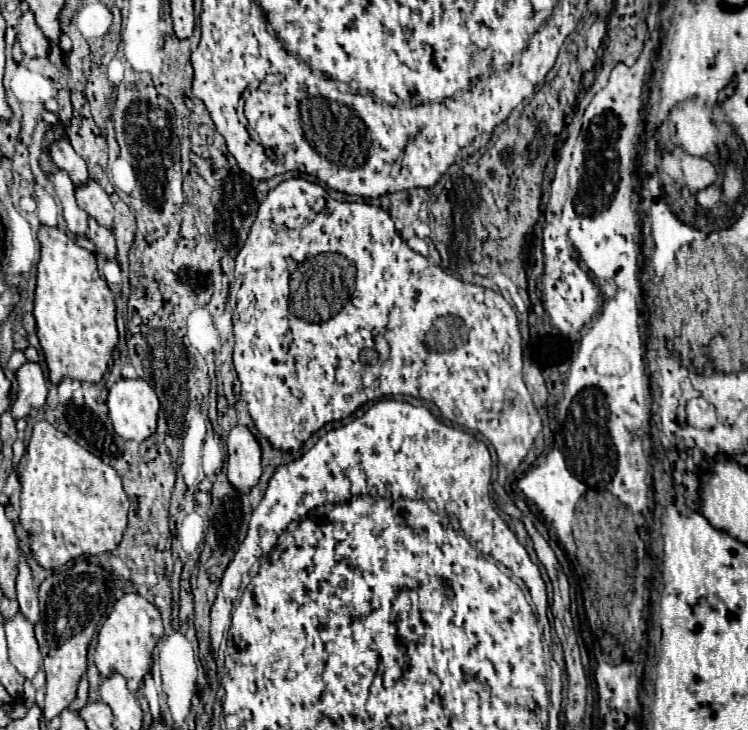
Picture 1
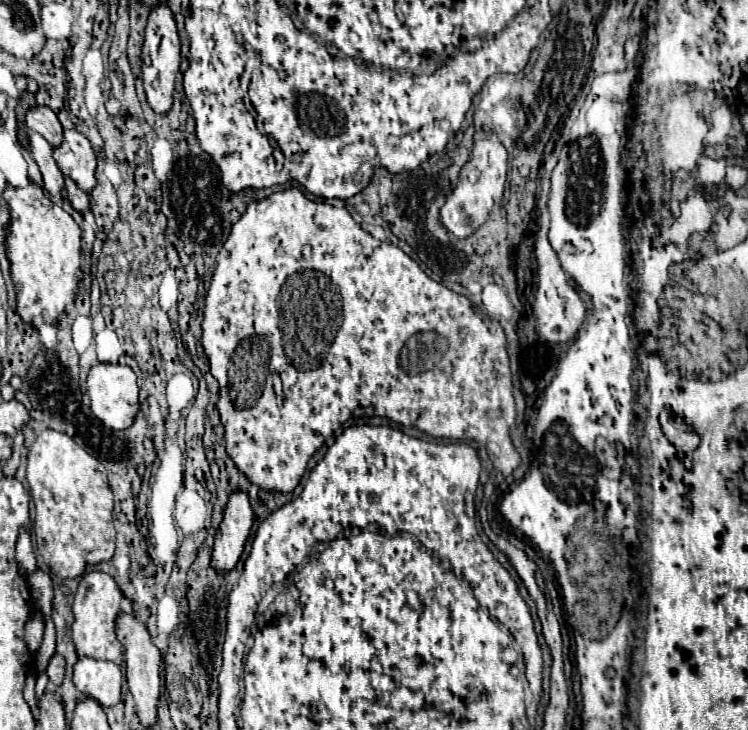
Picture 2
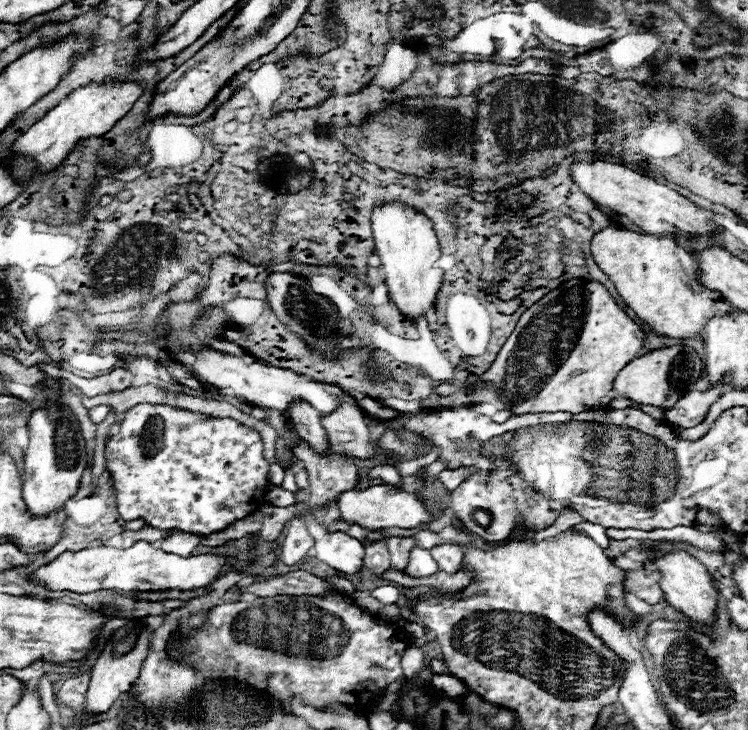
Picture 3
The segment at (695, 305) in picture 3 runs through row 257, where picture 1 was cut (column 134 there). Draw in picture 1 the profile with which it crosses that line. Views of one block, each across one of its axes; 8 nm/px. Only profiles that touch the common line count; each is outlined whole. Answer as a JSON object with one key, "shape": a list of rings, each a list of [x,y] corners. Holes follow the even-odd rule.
{"shape":[[[124,594],[120,600],[114,602],[112,612],[98,630],[98,642],[94,652],[96,668],[102,676],[112,676],[114,672],[122,674],[128,682],[128,690],[136,692],[144,680],[146,670],[150,670],[152,666],[152,650],[162,638],[162,632],[164,626],[158,608],[140,594]]]}

